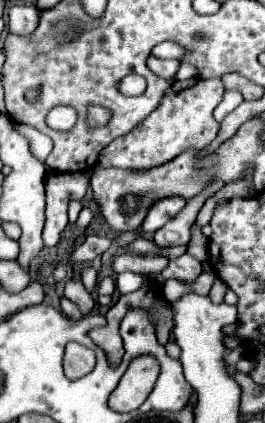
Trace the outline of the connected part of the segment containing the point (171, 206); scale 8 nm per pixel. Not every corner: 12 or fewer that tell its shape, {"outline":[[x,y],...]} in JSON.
{"outline":[[184,198],[160,200],[142,230],[154,234],[186,206]]}

